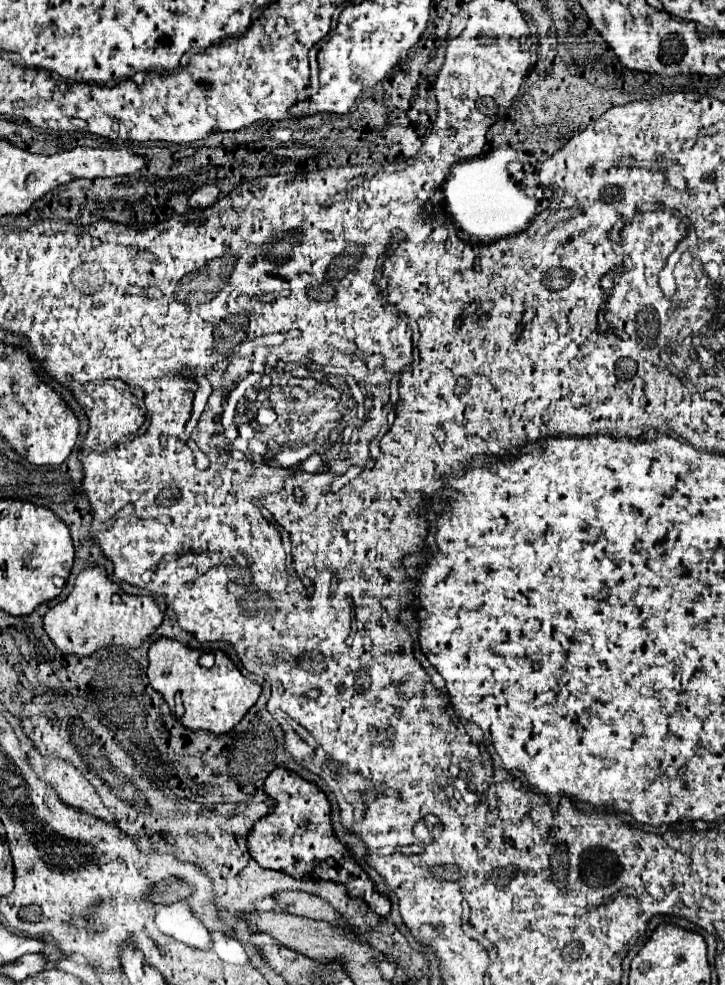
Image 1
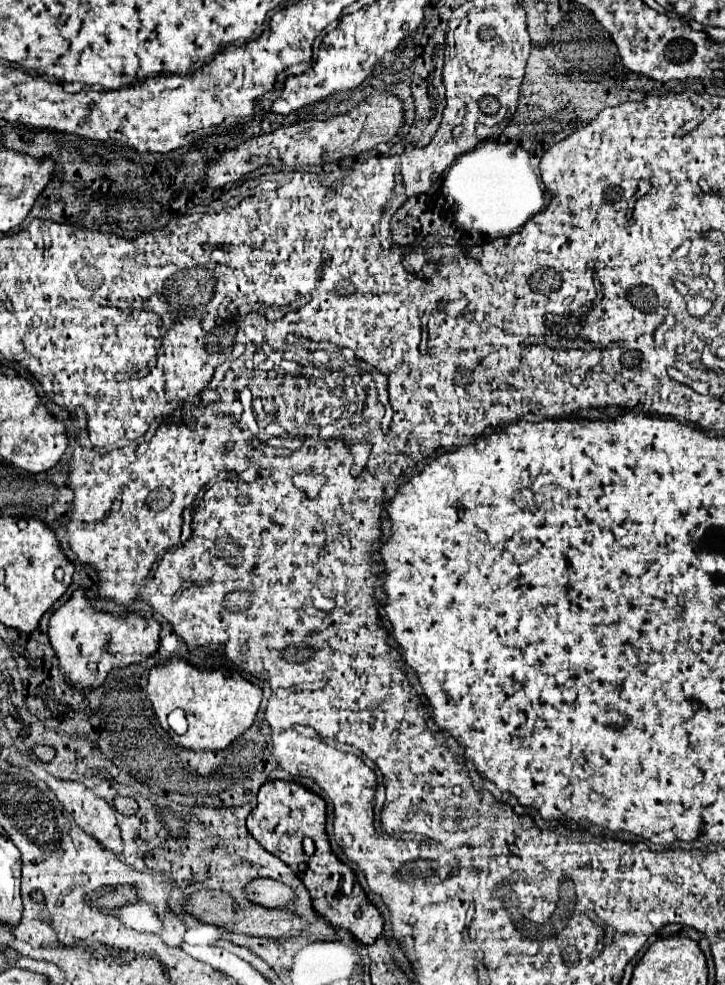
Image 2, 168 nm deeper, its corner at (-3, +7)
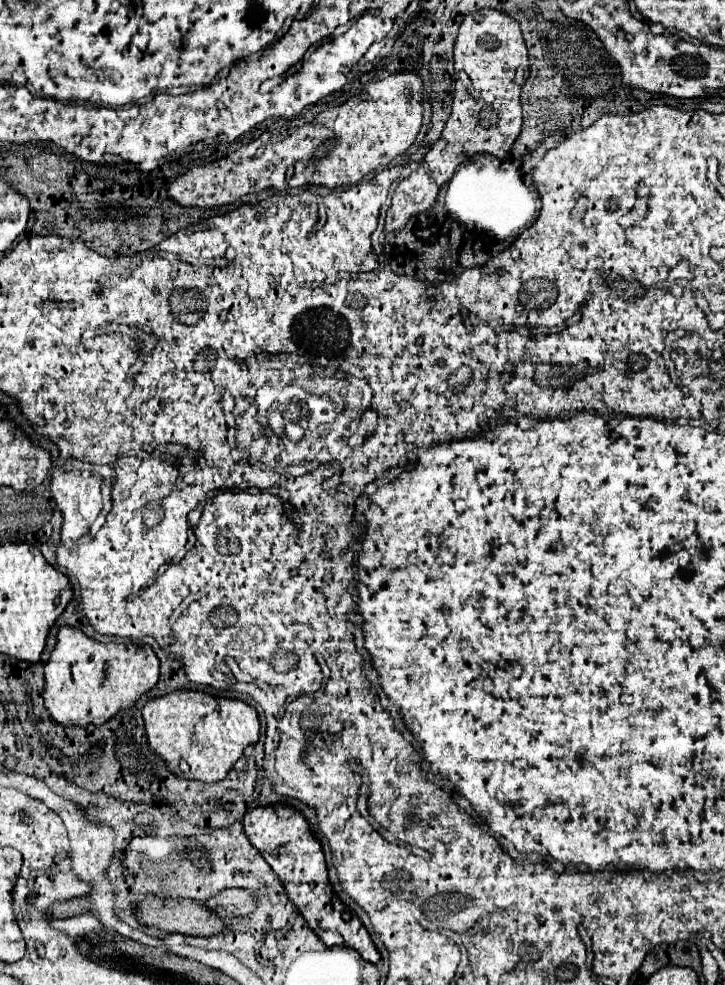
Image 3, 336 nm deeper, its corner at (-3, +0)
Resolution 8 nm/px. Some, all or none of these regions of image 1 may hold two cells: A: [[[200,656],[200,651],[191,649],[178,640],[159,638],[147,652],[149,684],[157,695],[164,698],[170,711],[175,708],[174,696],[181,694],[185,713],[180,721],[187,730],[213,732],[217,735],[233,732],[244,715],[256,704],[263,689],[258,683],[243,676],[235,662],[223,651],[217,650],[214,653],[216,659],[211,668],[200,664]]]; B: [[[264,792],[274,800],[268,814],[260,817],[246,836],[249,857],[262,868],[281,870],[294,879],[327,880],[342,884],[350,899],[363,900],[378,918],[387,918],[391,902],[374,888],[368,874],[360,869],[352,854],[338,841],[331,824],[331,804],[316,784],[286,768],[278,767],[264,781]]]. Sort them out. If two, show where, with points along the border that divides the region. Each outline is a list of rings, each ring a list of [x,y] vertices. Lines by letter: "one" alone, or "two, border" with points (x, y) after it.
A: one
B: one

